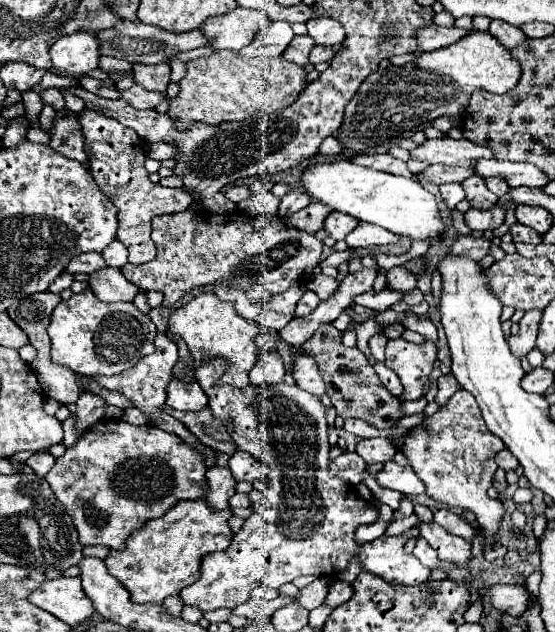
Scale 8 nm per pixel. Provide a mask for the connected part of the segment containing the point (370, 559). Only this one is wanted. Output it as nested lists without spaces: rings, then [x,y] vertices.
[[[211,358],[211,362],[203,362],[199,370],[195,370],[197,384],[205,390],[209,396],[209,408],[215,414],[215,418],[223,420],[227,432],[231,434],[237,450],[243,450],[269,468],[269,488],[263,492],[261,502],[253,506],[251,516],[245,520],[241,532],[237,532],[229,544],[227,550],[207,554],[201,562],[201,574],[199,580],[191,586],[181,590],[181,598],[189,606],[197,606],[199,610],[217,610],[217,608],[235,608],[249,600],[249,594],[257,586],[269,586],[279,588],[287,582],[293,582],[297,576],[313,574],[313,576],[333,576],[347,568],[347,562],[351,556],[359,554],[363,568],[381,576],[387,582],[393,584],[419,584],[429,578],[427,566],[423,566],[419,560],[413,558],[413,554],[403,552],[403,544],[407,542],[405,536],[381,536],[371,544],[357,544],[355,542],[355,530],[361,524],[373,524],[379,518],[379,510],[375,504],[365,502],[363,498],[357,498],[357,492],[353,486],[343,482],[341,478],[331,476],[329,472],[329,448],[327,448],[327,420],[325,420],[325,406],[323,402],[301,390],[299,386],[289,386],[285,382],[279,382],[279,386],[245,386],[243,390],[219,384],[219,378],[223,376],[223,370],[227,368],[227,362],[219,362],[217,358]]]

